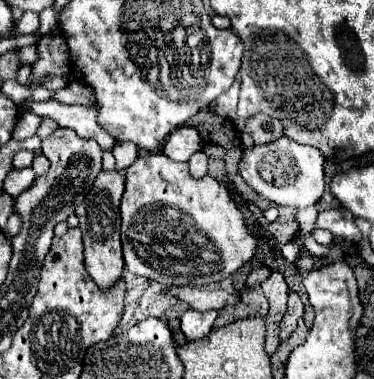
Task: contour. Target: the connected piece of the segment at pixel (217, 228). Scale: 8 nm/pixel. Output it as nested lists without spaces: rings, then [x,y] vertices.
[[[162,153],[138,157],[136,163],[126,169],[126,189],[120,201],[120,217],[126,267],[134,275],[154,279],[166,287],[202,287],[216,283],[250,261],[258,245],[256,235],[248,229],[242,211],[224,185],[208,175],[204,179],[194,179],[188,173],[188,163],[176,163]]]

